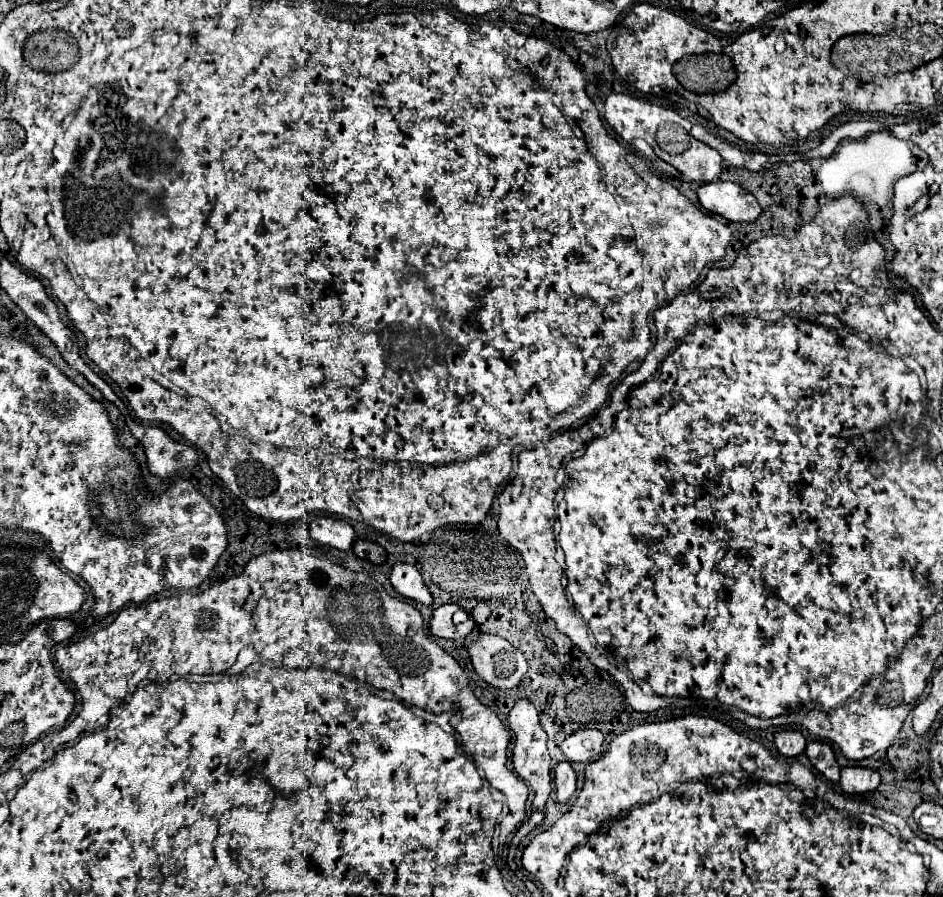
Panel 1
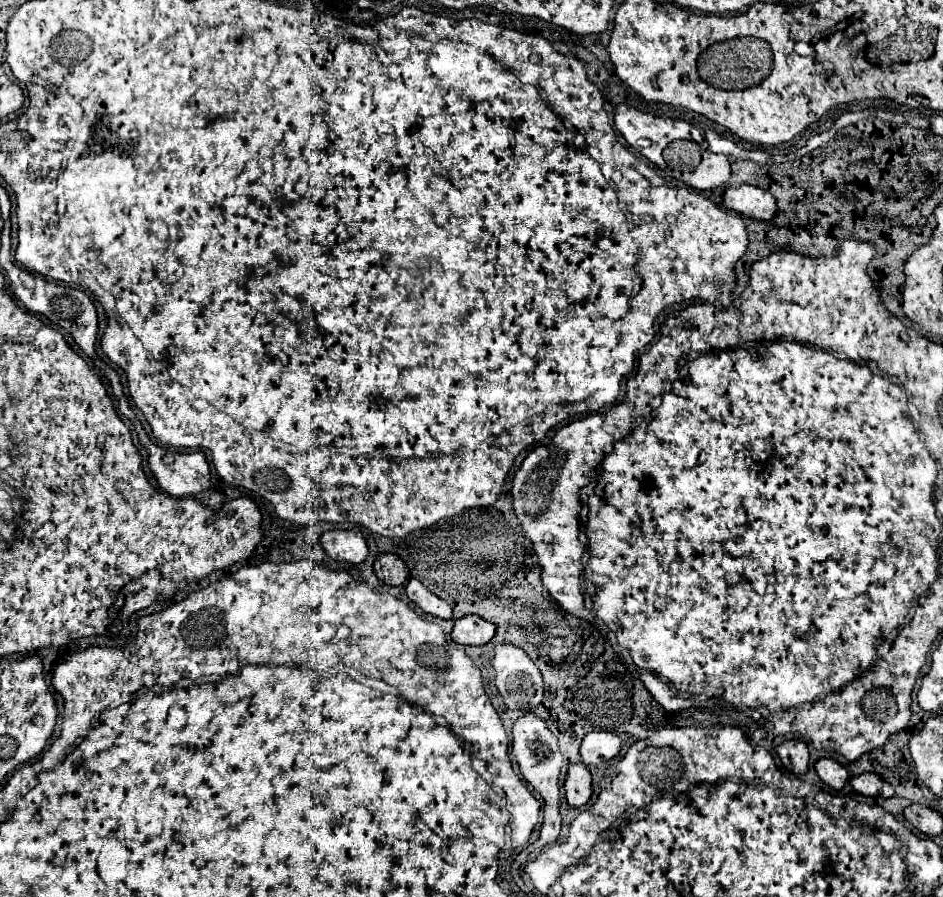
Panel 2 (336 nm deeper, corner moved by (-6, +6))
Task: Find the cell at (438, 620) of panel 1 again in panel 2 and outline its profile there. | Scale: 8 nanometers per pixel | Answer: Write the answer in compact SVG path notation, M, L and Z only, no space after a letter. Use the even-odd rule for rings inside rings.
M465 616L455 620L455 628L451 634L453 642L463 646L483 646L491 642L493 636L495 636L495 626L477 616Z

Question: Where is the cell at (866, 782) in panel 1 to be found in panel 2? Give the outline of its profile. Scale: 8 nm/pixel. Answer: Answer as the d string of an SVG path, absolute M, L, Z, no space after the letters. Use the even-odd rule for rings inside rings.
M861 774L851 778L851 786L857 794L863 796L873 796L873 798L891 798L895 796L895 790L891 784L887 784L881 776L877 774Z

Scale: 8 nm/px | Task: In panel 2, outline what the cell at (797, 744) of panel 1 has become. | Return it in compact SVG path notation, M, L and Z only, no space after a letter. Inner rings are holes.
M787 740L781 746L777 746L777 754L785 766L787 772L795 776L803 776L809 768L809 750L807 744L801 740Z

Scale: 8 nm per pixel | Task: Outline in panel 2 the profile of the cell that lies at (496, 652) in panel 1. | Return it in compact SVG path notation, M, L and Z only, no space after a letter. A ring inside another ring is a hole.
M497 644L493 656L495 686L509 710L531 710L541 704L543 678L531 658L513 644Z

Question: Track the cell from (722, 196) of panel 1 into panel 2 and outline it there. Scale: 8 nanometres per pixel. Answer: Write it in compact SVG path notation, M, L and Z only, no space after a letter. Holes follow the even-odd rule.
M747 184L737 188L727 188L723 194L723 204L727 210L763 222L769 222L777 212L775 198L767 190L761 190L757 186L747 186Z

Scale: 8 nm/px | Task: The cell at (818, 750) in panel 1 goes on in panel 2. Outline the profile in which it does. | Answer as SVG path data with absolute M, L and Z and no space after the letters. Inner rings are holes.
M821 758L815 764L815 772L833 790L841 790L849 778L849 772L839 762L835 762L831 758Z

